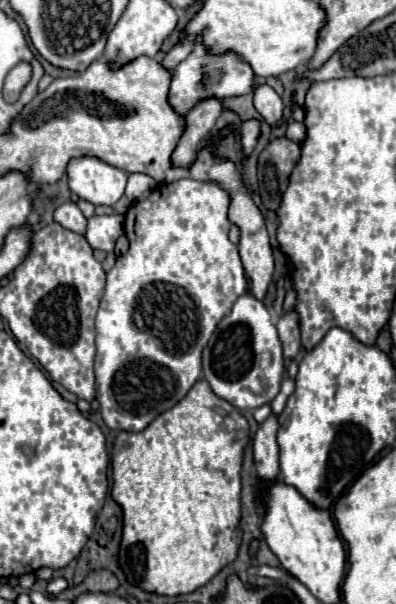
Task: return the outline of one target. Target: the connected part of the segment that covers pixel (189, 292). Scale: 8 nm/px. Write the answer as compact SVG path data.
M179 179L175 183L165 183L159 185L151 191L151 195L145 201L135 203L127 215L125 215L125 235L129 239L129 251L121 257L117 257L113 269L107 273L107 285L105 285L105 295L101 299L101 307L97 311L95 317L96 327L96 356L94 362L95 383L97 386L97 401L101 405L101 415L103 421L109 429L119 429L119 431L129 431L129 433L137 433L143 431L159 413L171 409L177 401L181 401L187 391L199 381L203 369L201 369L201 353L209 341L209 337L213 335L213 331L217 329L219 321L229 315L233 303L237 301L237 297L245 295L249 291L247 279L245 279L245 271L239 259L239 251L237 245L233 245L229 241L229 229L231 229L231 221L227 217L227 209L229 209L229 191L225 191L223 187L219 187L217 183L209 183L209 181L195 181L195 179Z

